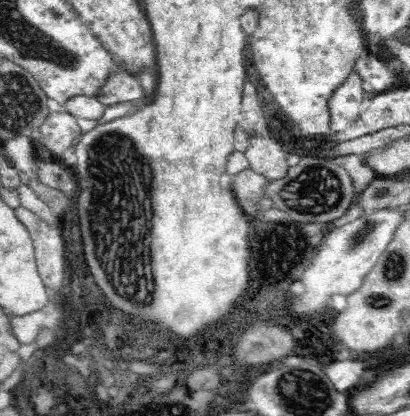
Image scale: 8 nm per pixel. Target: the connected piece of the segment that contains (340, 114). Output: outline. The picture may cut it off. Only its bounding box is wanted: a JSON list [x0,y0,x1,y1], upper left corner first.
[326,70,369,133]

